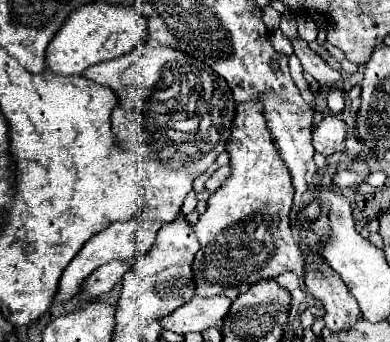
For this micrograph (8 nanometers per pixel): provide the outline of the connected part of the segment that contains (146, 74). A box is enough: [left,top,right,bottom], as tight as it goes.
[56,42,236,302]

